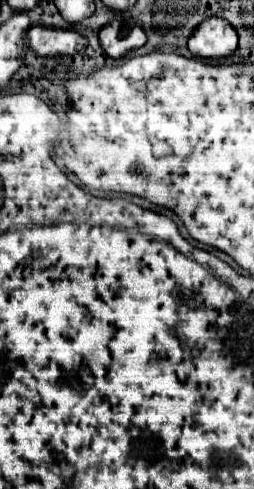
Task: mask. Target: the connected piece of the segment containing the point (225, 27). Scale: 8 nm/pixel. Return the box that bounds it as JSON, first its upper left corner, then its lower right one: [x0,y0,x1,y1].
[189,17,237,57]

